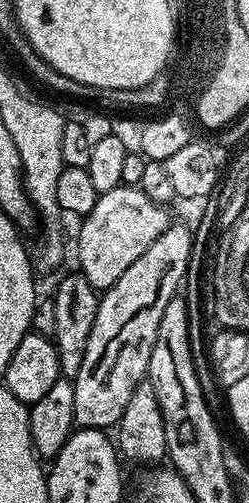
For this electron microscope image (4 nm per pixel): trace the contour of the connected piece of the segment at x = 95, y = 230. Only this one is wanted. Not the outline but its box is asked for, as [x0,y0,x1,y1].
[77,184,169,291]

